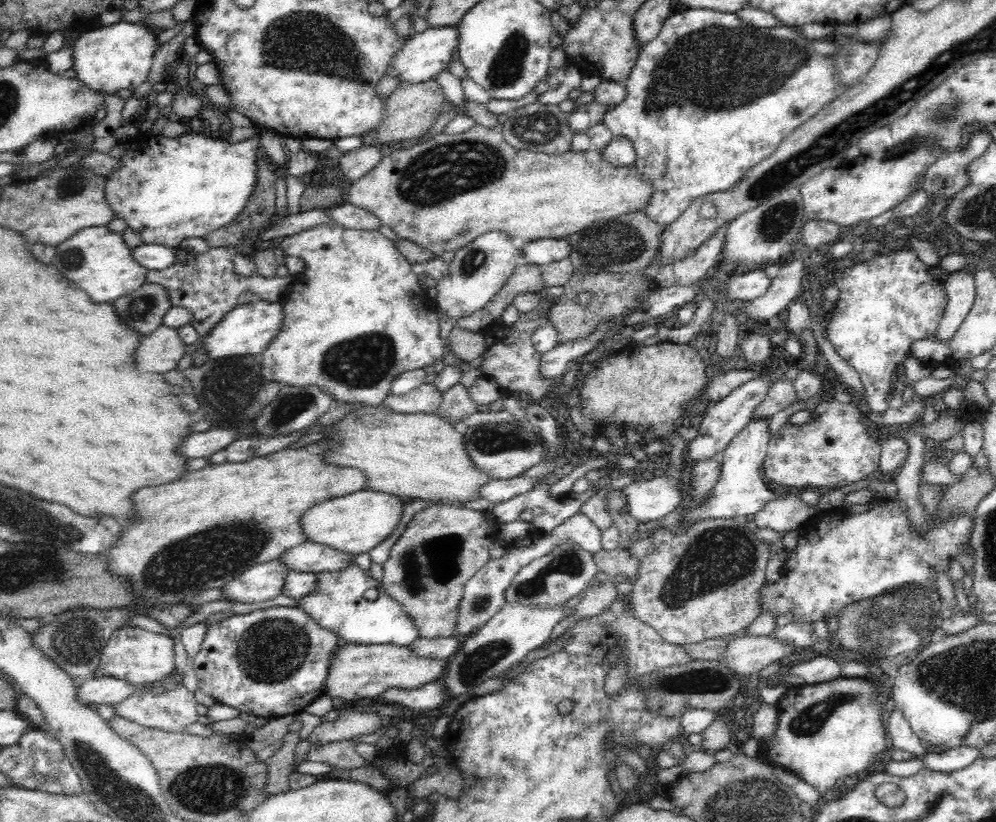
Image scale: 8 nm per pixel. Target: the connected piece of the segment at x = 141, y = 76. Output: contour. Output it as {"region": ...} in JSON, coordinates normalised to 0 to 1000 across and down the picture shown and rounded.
{"region":[[[124,26],[110,32],[80,40],[72,56],[72,78],[66,91],[72,92],[82,105],[103,114],[118,114],[120,109],[135,109],[149,99],[155,71],[157,49],[140,28]]]}

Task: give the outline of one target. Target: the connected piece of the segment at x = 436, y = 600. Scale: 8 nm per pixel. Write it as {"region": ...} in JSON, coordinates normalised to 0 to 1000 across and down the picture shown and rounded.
{"region":[[[431,612],[428,618],[415,627],[384,685],[383,712],[388,721],[402,734],[405,746],[416,755],[421,775],[455,775],[468,707],[491,681],[491,667],[500,656],[502,637],[492,622],[482,623],[450,613]]]}

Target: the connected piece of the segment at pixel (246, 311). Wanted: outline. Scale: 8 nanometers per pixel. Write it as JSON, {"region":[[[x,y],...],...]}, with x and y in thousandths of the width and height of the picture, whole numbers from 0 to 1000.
{"region":[[[256,361],[248,370],[240,370],[228,380],[211,401],[210,406],[204,409],[201,416],[203,428],[208,431],[209,437],[219,438],[227,433],[260,434],[261,429],[269,422],[278,404],[282,399],[283,376],[281,367],[270,367]]]}

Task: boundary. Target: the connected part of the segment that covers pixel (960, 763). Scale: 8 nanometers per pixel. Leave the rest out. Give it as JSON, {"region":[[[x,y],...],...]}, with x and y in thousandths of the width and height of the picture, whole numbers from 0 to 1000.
{"region":[[[964,908],[945,916],[929,916],[926,927],[936,939],[958,939],[974,932],[984,920],[983,914],[981,910]]]}

